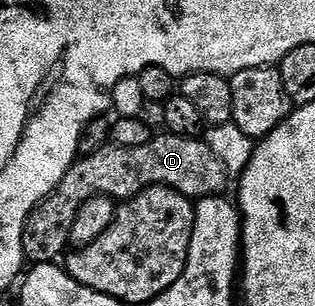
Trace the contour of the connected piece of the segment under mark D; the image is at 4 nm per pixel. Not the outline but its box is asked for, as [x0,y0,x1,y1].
[22,133,230,264]

